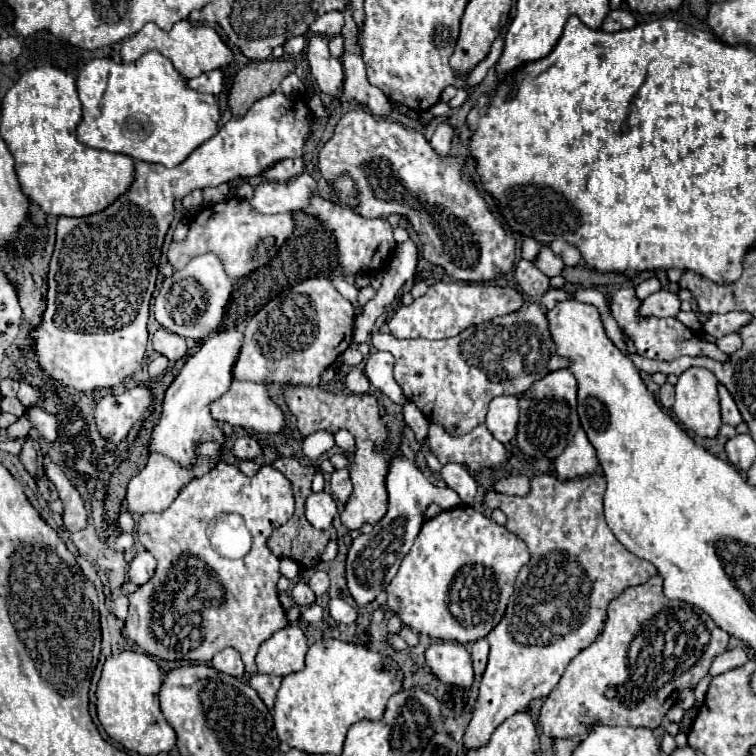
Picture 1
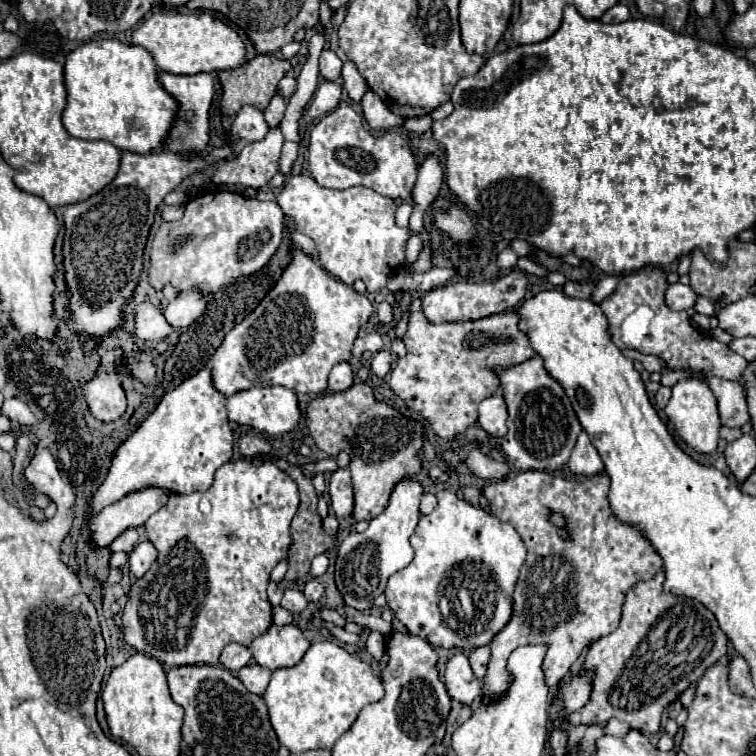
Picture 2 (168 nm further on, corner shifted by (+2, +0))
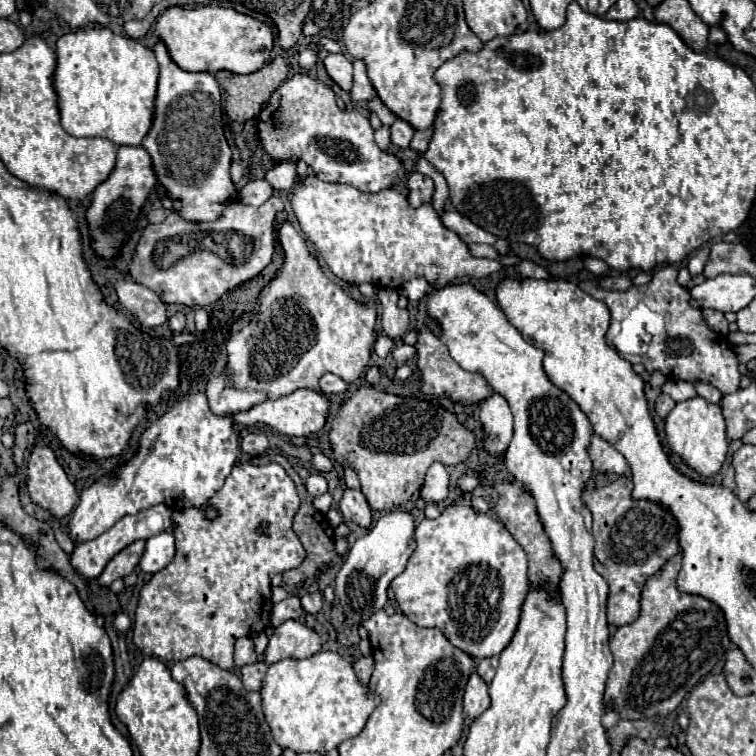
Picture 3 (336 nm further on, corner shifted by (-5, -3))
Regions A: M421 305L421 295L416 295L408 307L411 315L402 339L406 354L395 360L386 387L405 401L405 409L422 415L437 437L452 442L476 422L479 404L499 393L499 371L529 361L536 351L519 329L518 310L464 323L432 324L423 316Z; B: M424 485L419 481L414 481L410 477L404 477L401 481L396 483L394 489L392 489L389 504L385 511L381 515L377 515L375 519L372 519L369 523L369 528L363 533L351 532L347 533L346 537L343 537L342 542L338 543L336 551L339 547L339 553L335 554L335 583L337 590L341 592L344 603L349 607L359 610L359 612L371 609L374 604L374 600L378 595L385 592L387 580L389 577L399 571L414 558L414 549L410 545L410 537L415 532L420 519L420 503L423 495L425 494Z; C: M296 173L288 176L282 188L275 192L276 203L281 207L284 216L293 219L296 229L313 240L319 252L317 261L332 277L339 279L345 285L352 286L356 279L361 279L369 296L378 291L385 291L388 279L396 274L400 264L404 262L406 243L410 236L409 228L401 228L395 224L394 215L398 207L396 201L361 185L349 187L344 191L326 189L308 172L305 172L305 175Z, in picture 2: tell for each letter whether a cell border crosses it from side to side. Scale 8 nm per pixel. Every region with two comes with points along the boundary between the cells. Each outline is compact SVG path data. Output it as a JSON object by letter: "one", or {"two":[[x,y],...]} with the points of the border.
{"A":"one","B":"one","C":"one"}

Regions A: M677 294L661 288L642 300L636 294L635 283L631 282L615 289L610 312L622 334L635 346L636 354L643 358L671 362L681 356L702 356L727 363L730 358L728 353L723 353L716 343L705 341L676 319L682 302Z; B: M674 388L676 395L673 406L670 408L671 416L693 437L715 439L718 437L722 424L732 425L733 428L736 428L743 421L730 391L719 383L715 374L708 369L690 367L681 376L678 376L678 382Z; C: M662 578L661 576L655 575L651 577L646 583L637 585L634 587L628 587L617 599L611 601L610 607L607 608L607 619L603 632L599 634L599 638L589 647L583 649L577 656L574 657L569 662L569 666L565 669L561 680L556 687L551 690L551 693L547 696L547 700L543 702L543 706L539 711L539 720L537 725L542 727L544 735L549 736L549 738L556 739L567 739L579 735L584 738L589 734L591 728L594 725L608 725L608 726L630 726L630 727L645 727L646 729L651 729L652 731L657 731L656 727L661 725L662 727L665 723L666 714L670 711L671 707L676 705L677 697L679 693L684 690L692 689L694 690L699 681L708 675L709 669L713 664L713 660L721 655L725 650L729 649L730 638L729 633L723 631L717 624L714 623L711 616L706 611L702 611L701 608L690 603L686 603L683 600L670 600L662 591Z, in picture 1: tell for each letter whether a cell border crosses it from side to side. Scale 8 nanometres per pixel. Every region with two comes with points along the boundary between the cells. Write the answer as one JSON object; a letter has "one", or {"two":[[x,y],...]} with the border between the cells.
{"A":{"two":[[642,300],[641,306],[638,309],[642,315],[675,317]]},"B":{"two":[[719,383],[717,385],[717,393],[722,423]]},"C":"one"}

